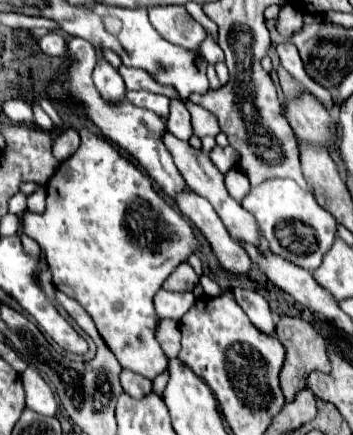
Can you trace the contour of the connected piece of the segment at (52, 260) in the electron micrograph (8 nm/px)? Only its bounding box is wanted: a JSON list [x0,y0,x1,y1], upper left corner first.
[22,129,198,380]

